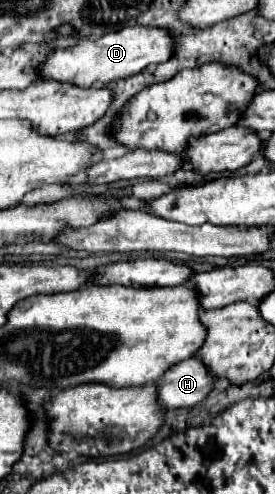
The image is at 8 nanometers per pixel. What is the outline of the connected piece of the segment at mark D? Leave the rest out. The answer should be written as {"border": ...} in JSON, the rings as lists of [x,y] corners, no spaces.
{"border":[[[123,27],[119,31],[105,33],[95,41],[77,41],[69,47],[55,49],[55,53],[41,63],[39,71],[45,79],[69,81],[81,87],[91,85],[107,85],[117,79],[127,79],[131,75],[141,73],[143,69],[155,67],[157,63],[165,63],[169,55],[173,55],[173,35],[169,31],[161,31],[159,27]]]}

